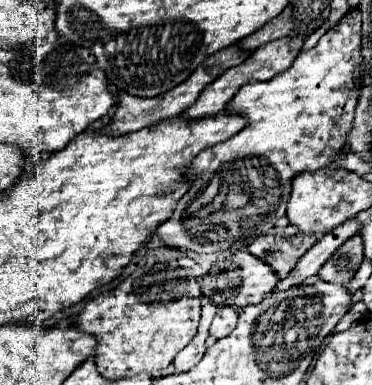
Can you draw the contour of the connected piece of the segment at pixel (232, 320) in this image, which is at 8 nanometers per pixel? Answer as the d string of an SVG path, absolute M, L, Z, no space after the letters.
M220 306L218 312L216 312L216 318L210 326L210 336L214 338L226 338L230 336L230 332L236 328L236 310L234 308L228 308L228 306Z

